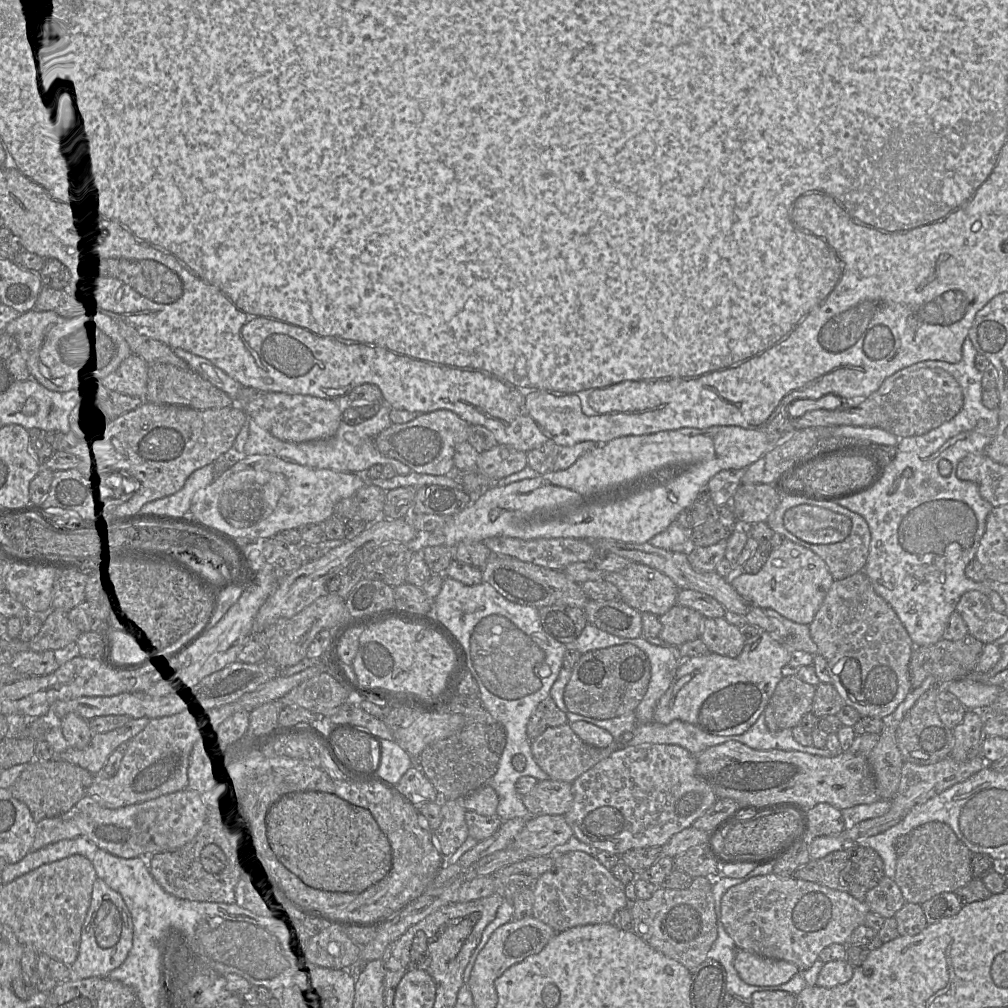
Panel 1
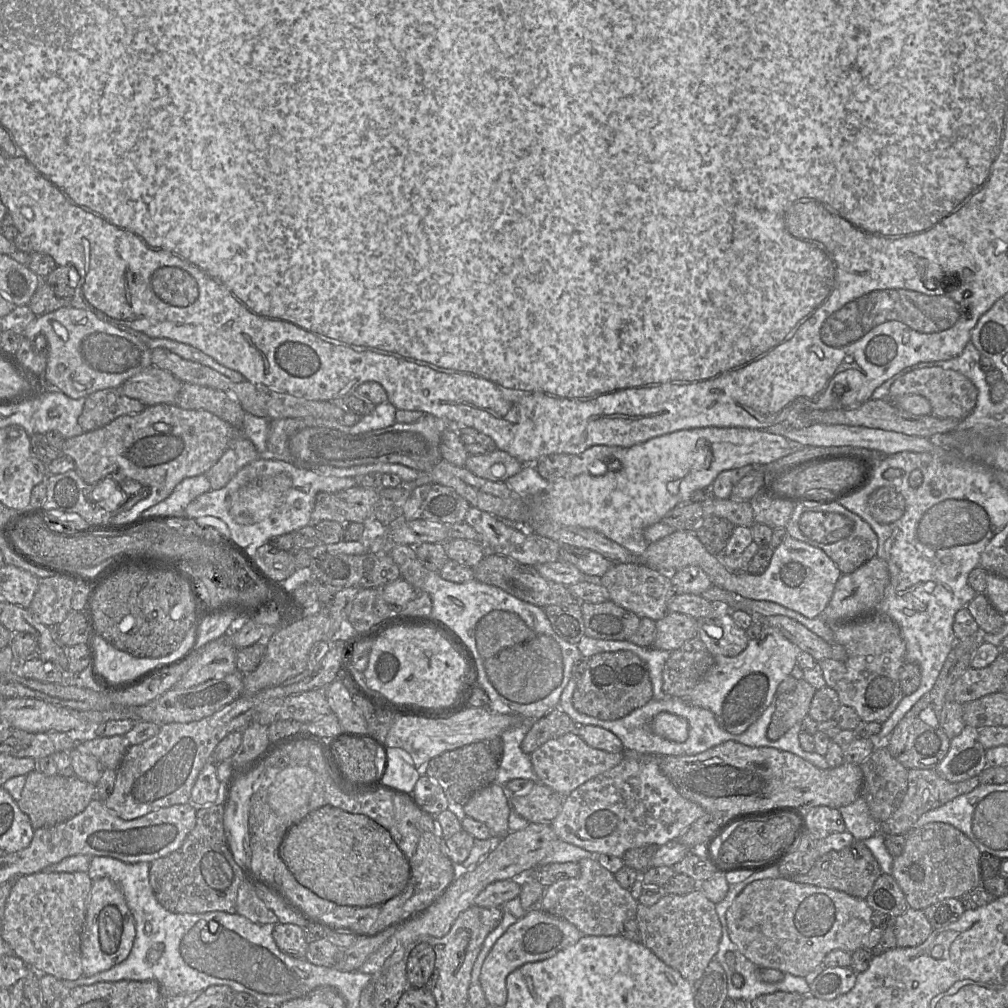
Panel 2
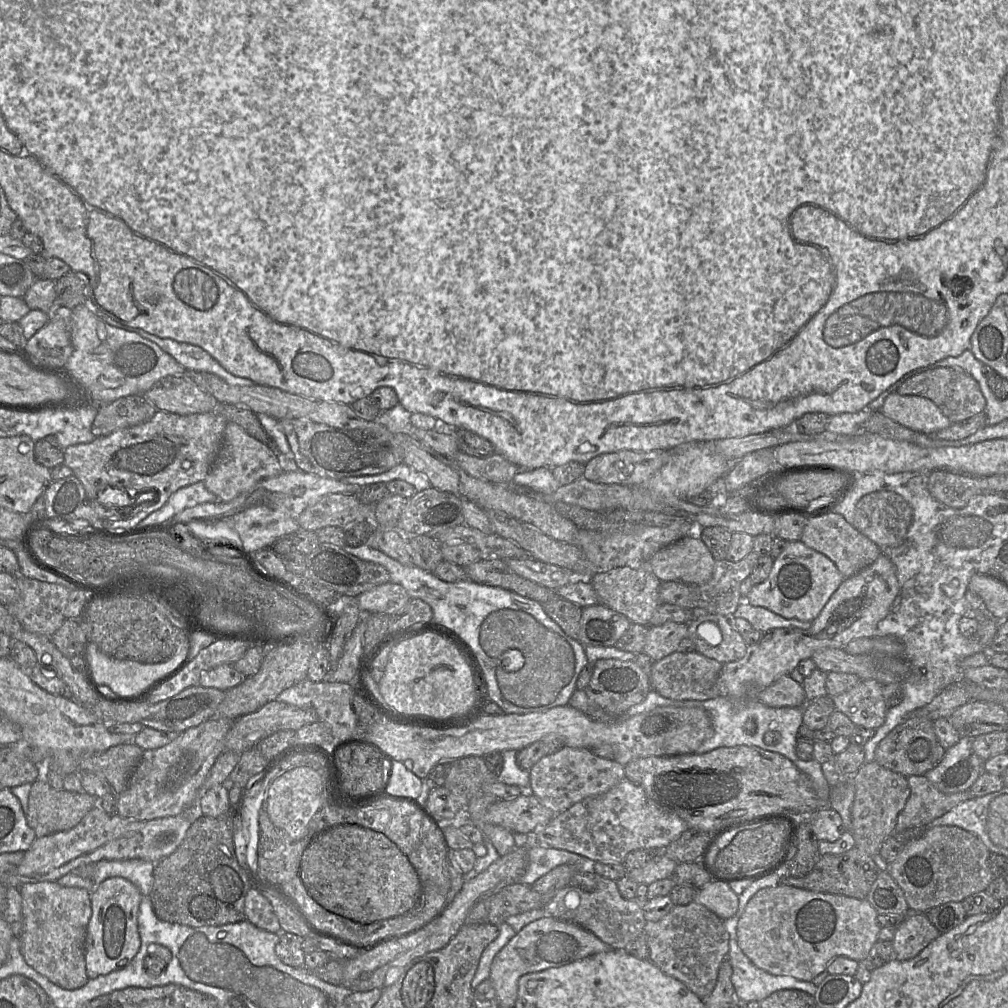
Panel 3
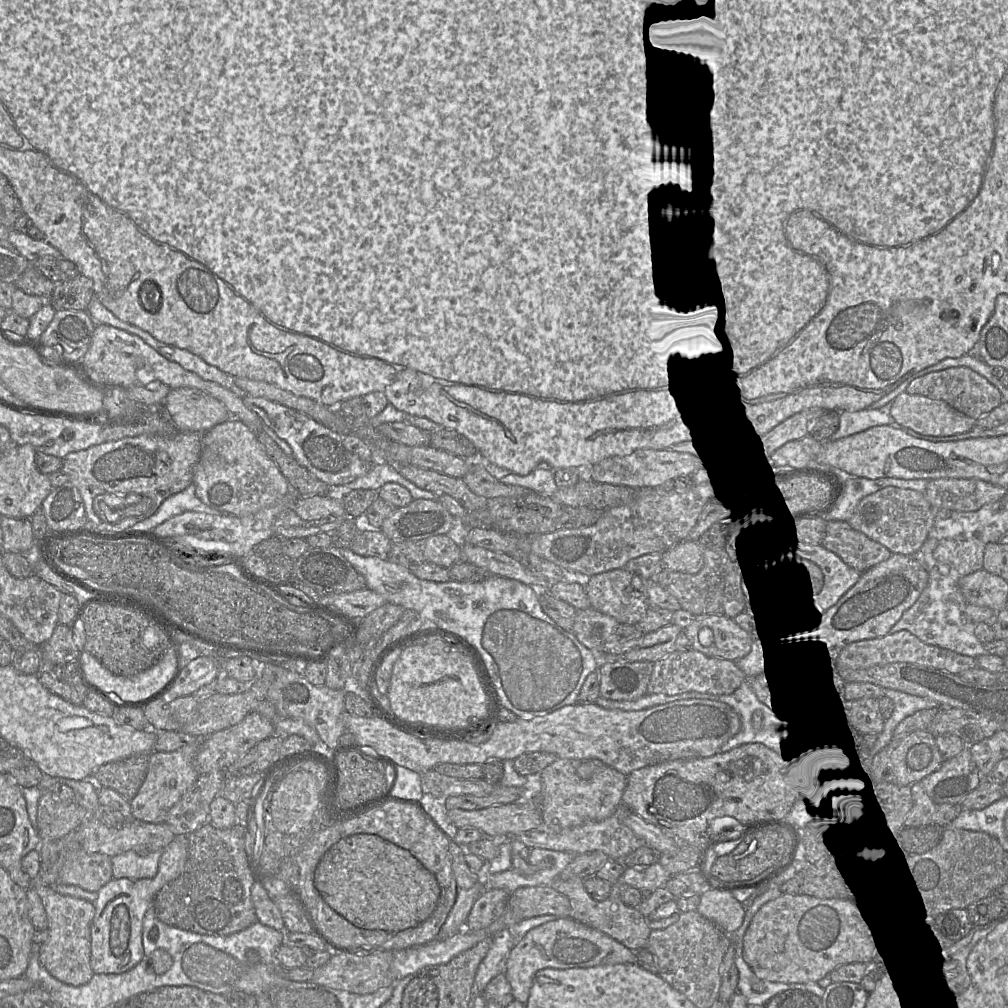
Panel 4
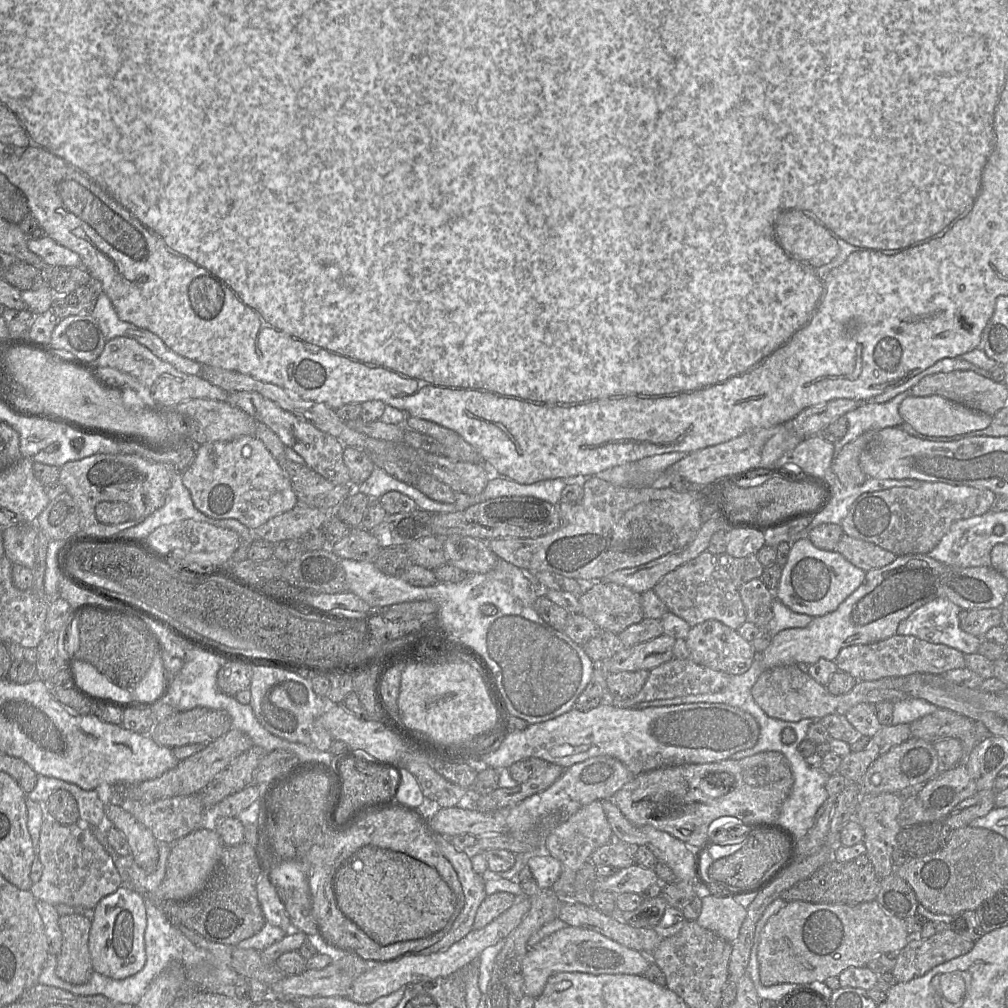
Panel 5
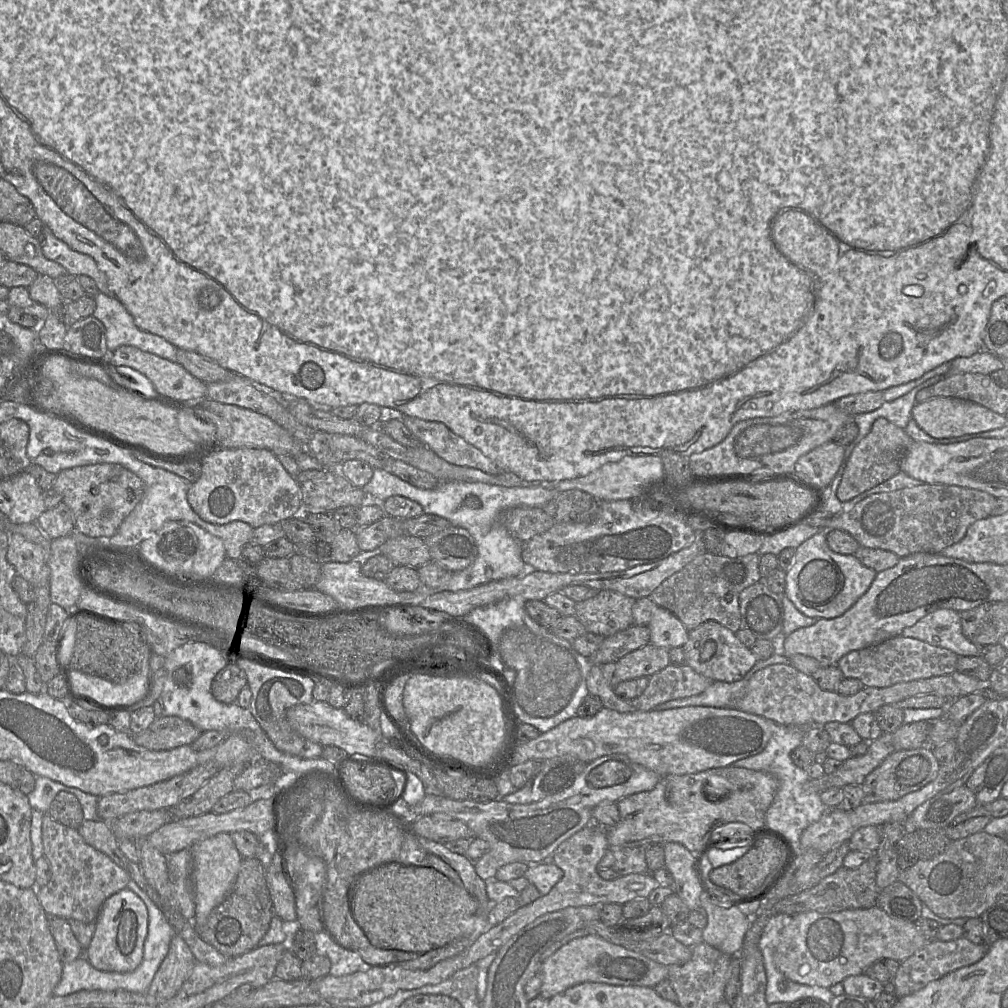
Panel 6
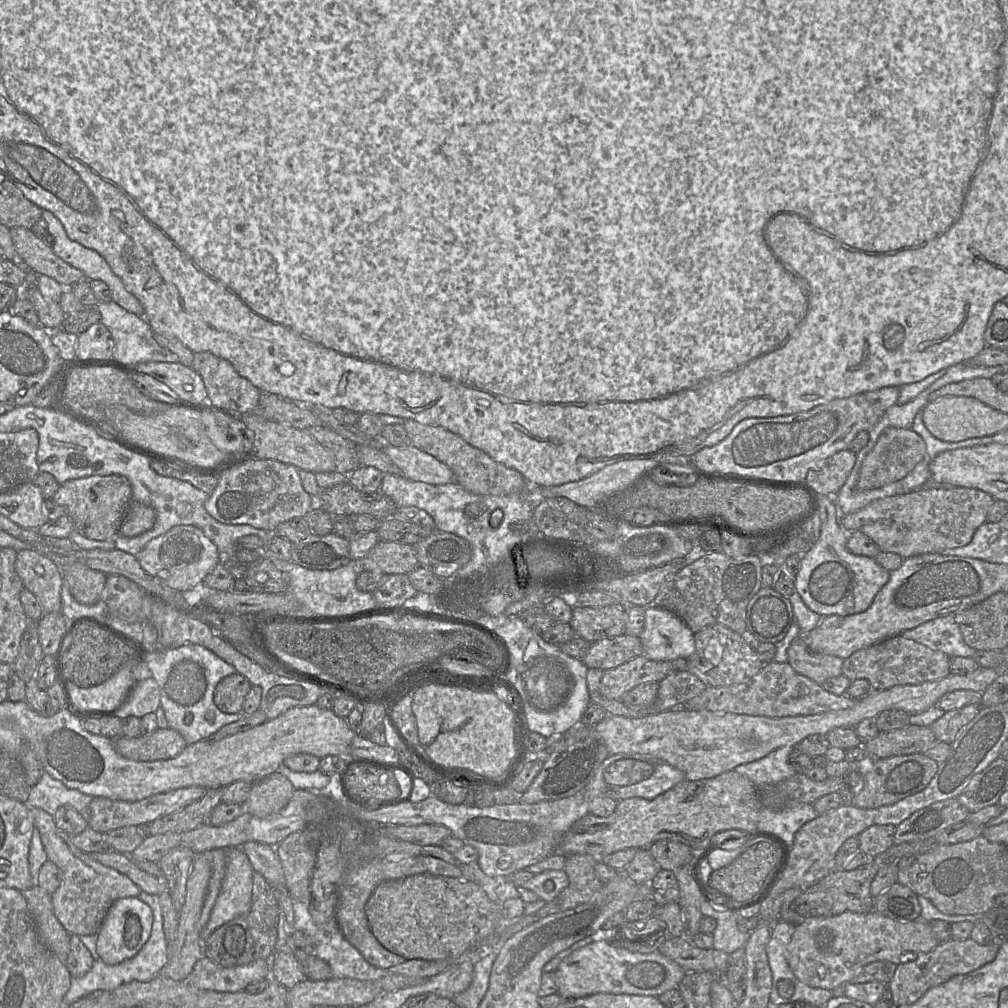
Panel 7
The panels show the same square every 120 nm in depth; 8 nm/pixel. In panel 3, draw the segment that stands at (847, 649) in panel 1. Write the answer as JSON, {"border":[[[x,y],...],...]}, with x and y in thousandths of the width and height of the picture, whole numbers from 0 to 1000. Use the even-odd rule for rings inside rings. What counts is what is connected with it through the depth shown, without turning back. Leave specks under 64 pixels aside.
{"border":[[[854,675],[843,685],[825,691],[829,705],[838,708],[850,721],[869,724],[877,716],[881,702],[874,678]]]}

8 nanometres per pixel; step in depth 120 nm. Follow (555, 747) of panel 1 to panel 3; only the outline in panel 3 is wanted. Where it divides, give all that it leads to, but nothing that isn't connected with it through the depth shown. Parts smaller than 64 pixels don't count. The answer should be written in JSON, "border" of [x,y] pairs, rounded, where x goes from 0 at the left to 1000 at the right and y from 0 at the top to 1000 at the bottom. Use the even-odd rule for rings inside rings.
{"border":[[[557,741],[551,747],[538,751],[526,764],[525,785],[550,809],[555,809],[569,798],[603,786],[621,772],[619,760],[607,753],[594,751],[580,742]]]}

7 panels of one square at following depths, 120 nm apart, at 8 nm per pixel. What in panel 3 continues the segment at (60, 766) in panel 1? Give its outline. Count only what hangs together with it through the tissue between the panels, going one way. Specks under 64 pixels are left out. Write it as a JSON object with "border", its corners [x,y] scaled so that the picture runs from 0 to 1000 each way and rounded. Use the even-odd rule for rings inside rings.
{"border":[[[43,772],[31,778],[28,791],[28,805],[24,807],[28,818],[38,830],[67,823],[76,818],[86,807],[97,798],[97,793],[87,787],[69,786],[52,782]]]}

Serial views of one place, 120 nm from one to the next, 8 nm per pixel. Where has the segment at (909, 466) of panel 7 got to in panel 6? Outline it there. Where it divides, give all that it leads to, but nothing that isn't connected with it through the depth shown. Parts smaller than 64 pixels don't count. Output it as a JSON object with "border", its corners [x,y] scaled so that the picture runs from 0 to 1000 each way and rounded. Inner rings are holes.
{"border":[[[878,415],[866,419],[864,427],[845,446],[830,485],[830,493],[839,498],[880,477],[893,468],[893,458],[906,437],[897,426]]]}

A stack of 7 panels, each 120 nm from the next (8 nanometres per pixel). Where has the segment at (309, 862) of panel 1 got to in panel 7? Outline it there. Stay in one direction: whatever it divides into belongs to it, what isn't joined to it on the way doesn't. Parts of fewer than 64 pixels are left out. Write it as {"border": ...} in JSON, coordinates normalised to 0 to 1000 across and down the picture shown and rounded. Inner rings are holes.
{"border":[[[414,867],[378,876],[364,894],[362,906],[376,936],[403,952],[453,952],[488,929],[494,930],[499,916],[505,915],[498,911],[497,897],[488,895],[472,876],[428,867]]]}

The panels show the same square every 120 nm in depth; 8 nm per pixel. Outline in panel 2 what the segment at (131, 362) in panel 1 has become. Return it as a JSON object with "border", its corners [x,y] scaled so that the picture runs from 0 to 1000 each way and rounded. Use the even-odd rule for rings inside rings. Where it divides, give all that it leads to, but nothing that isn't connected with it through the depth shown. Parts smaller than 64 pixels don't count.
{"border":[[[148,363],[126,376],[118,388],[126,394],[140,398],[144,403],[173,401],[181,378],[165,367]]]}

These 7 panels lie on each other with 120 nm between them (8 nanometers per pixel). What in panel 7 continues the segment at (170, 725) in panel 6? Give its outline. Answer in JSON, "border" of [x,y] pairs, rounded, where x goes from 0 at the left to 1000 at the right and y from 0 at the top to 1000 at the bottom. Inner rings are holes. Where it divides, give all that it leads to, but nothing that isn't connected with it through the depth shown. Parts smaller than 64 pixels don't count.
{"border":[[[169,721],[157,722],[144,730],[119,730],[113,734],[115,745],[133,755],[166,754],[178,749],[186,740],[182,730]]]}

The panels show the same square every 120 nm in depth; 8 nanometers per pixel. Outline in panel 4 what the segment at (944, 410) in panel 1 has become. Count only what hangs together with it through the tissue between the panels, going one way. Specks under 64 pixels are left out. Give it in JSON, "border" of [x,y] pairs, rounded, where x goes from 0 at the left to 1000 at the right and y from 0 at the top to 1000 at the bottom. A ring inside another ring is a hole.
{"border":[[[957,363],[942,364],[911,374],[901,382],[899,389],[935,397],[967,417],[980,411],[995,399],[994,391],[988,384],[974,372]]]}

